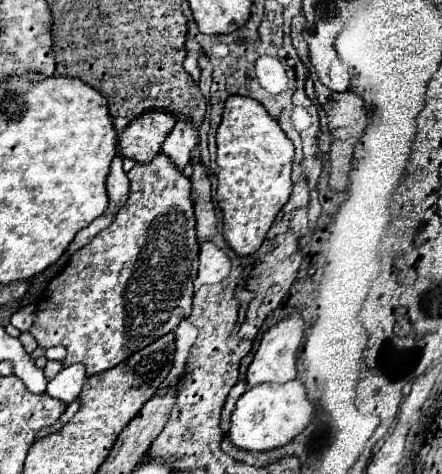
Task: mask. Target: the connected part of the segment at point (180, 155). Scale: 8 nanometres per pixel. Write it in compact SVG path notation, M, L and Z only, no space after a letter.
M177 117L173 131L163 143L163 151L179 169L183 169L189 163L191 151L195 149L197 143L199 143L197 125L193 127L193 121L189 121L189 117Z

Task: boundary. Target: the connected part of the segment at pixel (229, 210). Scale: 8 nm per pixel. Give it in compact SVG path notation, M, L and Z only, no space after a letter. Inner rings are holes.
M241 95L227 97L223 109L223 121L217 129L217 165L219 165L217 203L223 213L223 237L237 255L245 257L261 247L269 227L275 221L275 215L287 203L293 191L293 181L291 181L293 157L295 157L295 147L291 139L283 133L279 123L265 111L265 107L259 101Z

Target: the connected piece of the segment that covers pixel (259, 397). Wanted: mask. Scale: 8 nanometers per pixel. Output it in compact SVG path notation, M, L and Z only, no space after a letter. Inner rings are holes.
M293 379L285 385L255 385L253 389L247 389L235 405L235 411L231 415L229 439L239 449L247 451L269 451L287 445L309 425L311 411L313 407L307 399L307 389L299 379Z

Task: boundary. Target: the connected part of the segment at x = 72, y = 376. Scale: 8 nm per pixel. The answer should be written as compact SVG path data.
M67 365L47 383L47 393L55 399L71 403L81 393L85 381L87 375L83 365Z

